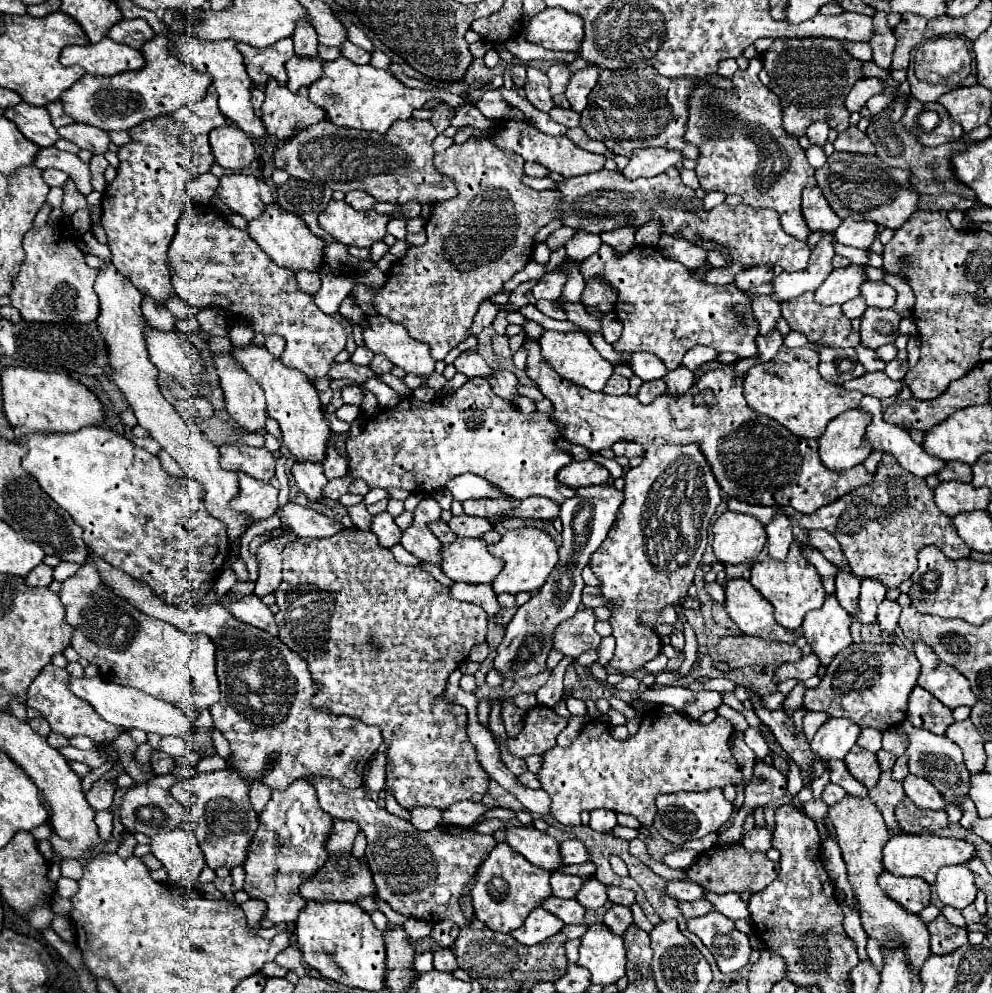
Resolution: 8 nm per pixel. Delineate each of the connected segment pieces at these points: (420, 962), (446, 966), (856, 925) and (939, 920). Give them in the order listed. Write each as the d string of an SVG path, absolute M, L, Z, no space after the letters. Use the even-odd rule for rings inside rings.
M426 951L426 953L416 955L416 959L414 959L414 969L416 969L418 973L430 971L430 969L432 969L432 953Z
M444 947L434 951L434 969L438 971L454 971L456 969L456 957L452 953L452 949Z
M840 903L842 911L844 911L844 931L848 933L848 937L858 945L858 957L860 961L868 961L868 953L866 953L866 943L868 943L868 935L860 923L860 913L854 905L850 903Z
M942 913L932 923L928 923L928 929L930 929L930 949L934 955L948 955L956 951L960 945L968 943L966 929L948 923L948 919Z

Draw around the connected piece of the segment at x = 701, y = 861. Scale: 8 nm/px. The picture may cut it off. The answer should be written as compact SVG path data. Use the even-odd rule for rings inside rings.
M740 843L726 847L714 845L706 853L700 853L700 857L688 869L684 869L686 881L694 881L712 893L730 893L730 891L758 893L778 877L778 871L780 871L780 863L770 861L766 853L750 853Z

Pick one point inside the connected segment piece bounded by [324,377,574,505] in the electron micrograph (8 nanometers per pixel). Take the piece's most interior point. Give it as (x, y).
(416, 446)

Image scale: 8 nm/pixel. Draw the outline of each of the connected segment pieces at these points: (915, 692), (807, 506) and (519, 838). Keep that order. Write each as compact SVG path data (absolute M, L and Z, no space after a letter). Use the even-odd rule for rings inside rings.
M916 685L910 693L908 719L912 721L912 725L928 729L936 735L944 735L946 727L954 723L952 711L948 707L944 707L934 695L930 695L920 685Z
M524 339L524 345L528 347L528 377L536 381L540 391L552 401L554 423L568 441L584 445L590 451L610 449L612 443L620 439L636 441L644 449L652 445L688 445L698 441L718 485L728 497L750 505L790 505L800 513L814 513L874 479L864 465L856 465L848 471L826 469L818 457L816 439L796 437L774 419L752 411L742 393L742 377L734 375L734 365L706 371L692 391L682 397L658 395L650 405L642 405L632 395L596 393L558 377L540 355L538 341ZM706 387L714 391L718 401L712 409L692 403L692 395Z
M512 825L502 827L502 831L506 835L506 843L514 851L530 859L536 867L556 871L562 865L558 841L552 835L542 833L536 827L512 827Z

